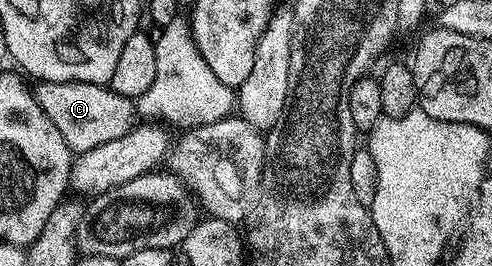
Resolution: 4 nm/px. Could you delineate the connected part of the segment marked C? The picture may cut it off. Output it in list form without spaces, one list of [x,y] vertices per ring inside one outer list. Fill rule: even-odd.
[[[76,80],[66,82],[36,83],[33,88],[41,110],[61,130],[61,138],[71,147],[72,153],[93,150],[93,146],[101,146],[105,142],[113,142],[131,131],[137,124],[137,108],[132,97],[122,96],[109,86],[102,84],[86,84]]]

